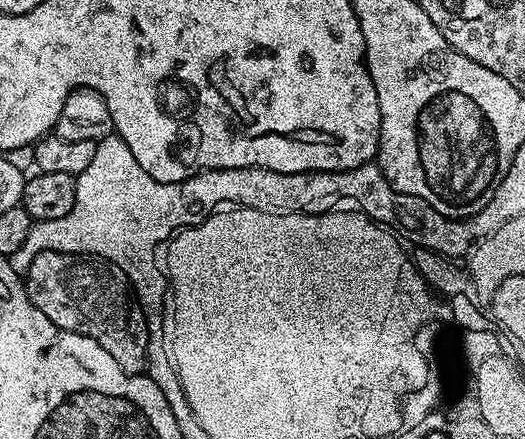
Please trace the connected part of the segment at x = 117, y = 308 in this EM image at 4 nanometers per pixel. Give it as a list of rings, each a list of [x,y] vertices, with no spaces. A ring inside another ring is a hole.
[[[42,251],[32,259],[26,274],[28,298],[59,329],[74,331],[78,335],[86,335],[94,339],[127,373],[144,373],[148,356],[148,317],[146,310],[136,300],[126,275],[120,276],[120,269],[102,257],[81,255],[78,253],[59,253],[58,251]]]

